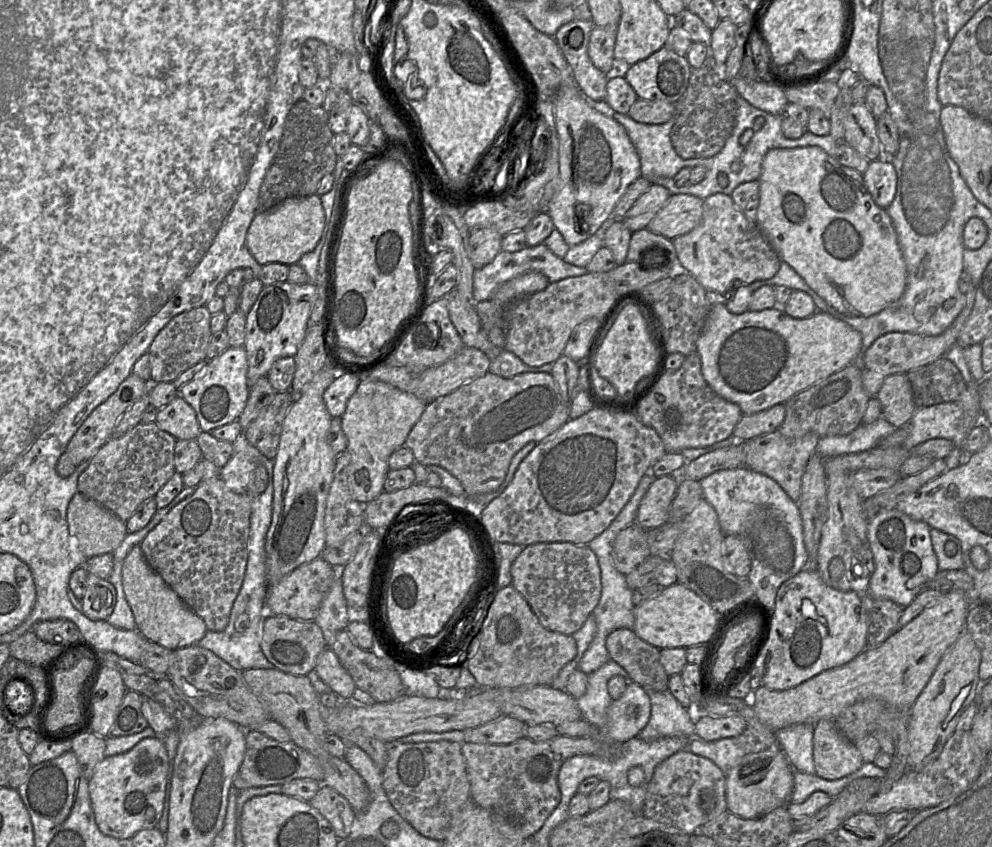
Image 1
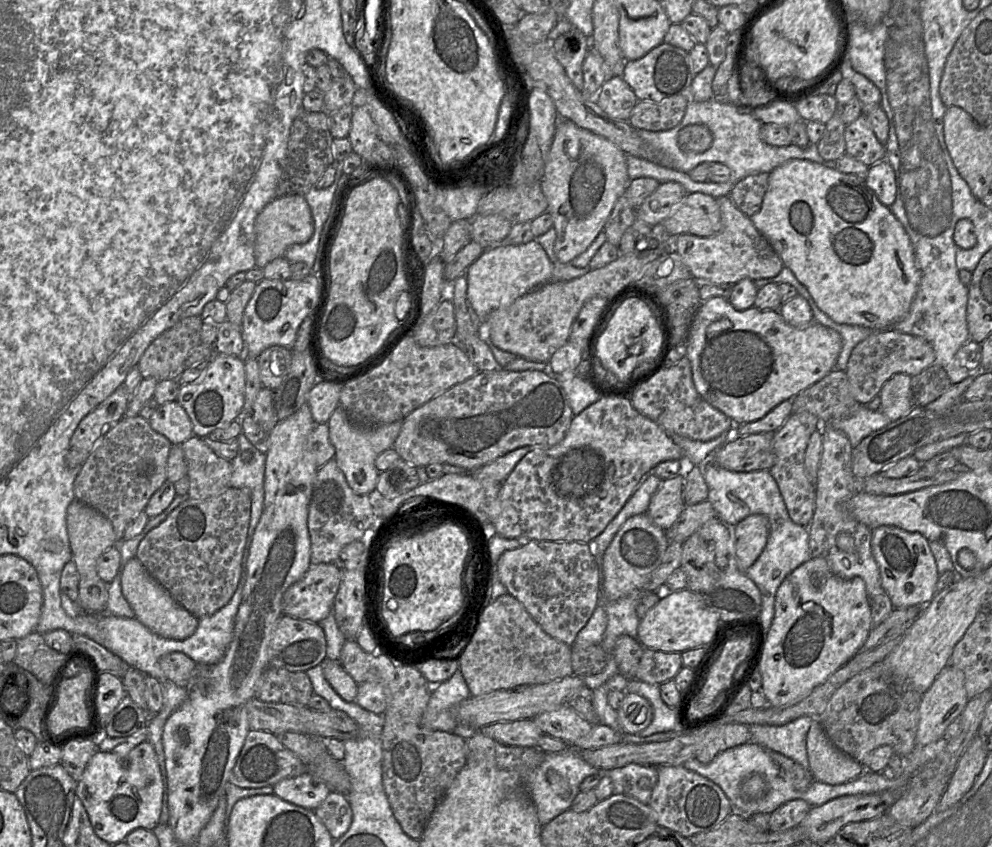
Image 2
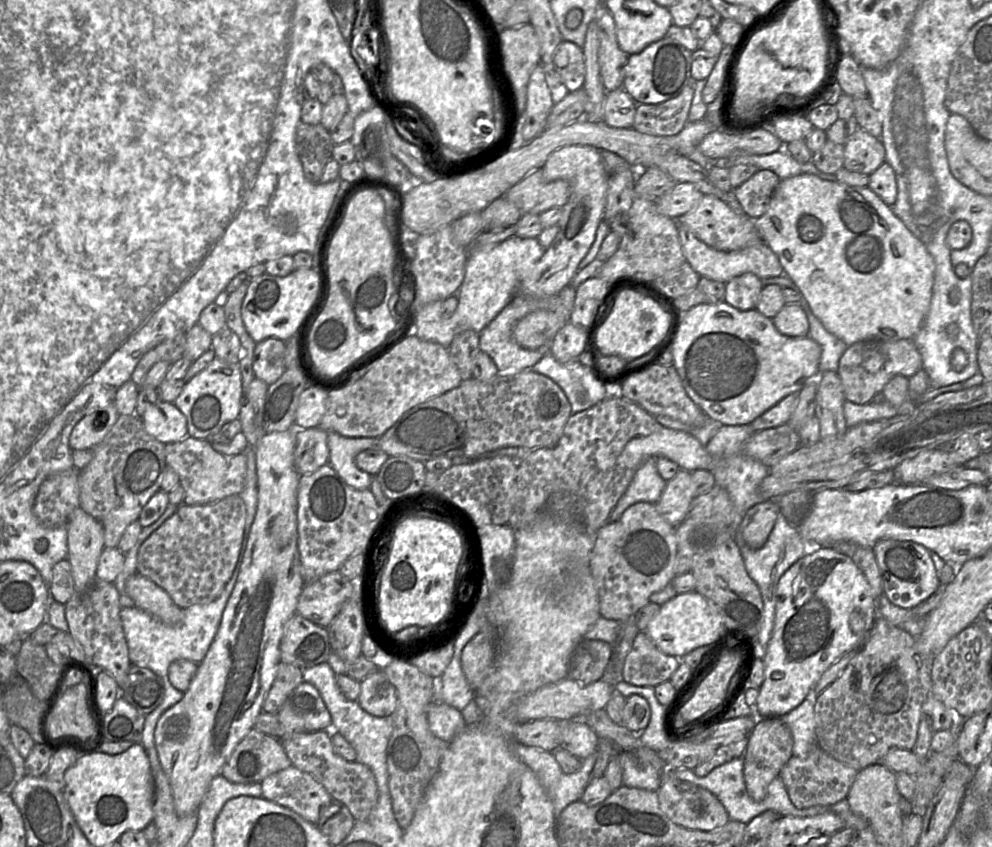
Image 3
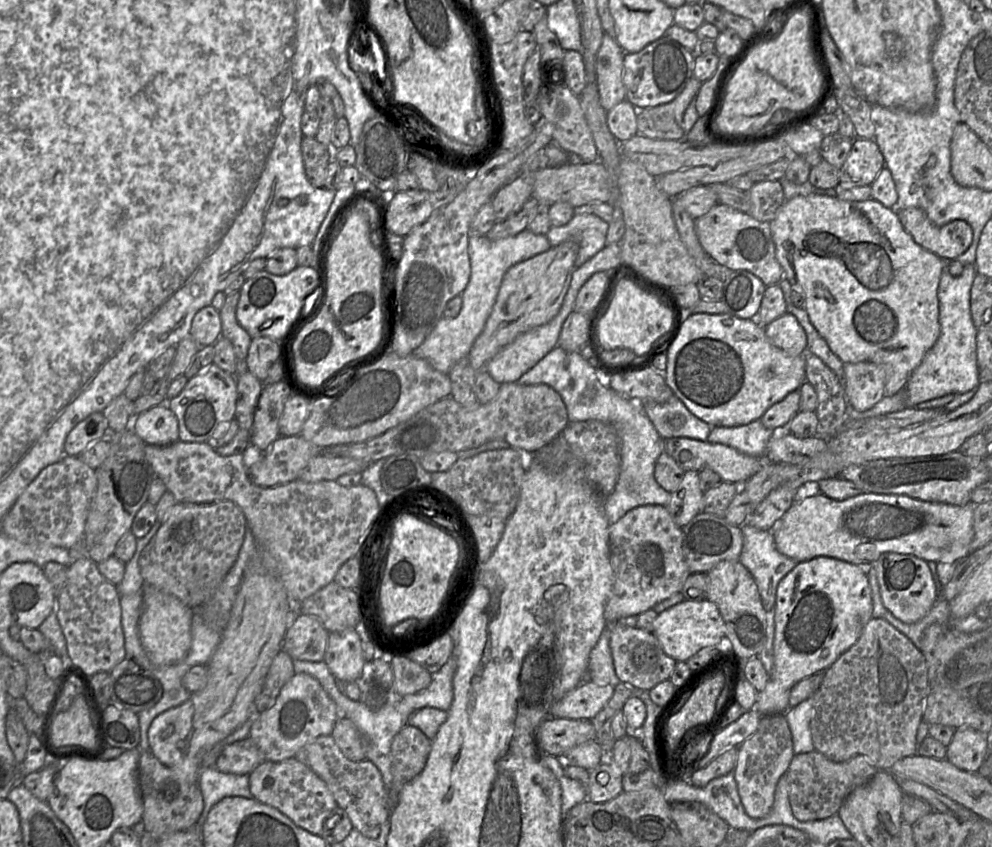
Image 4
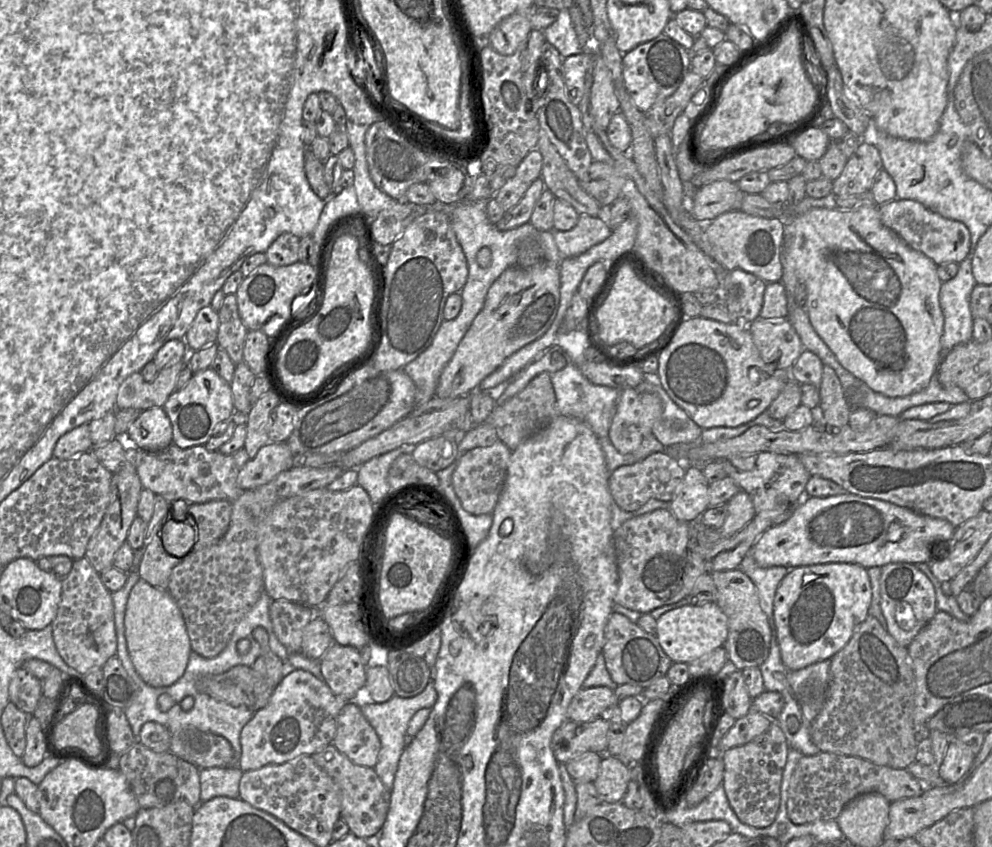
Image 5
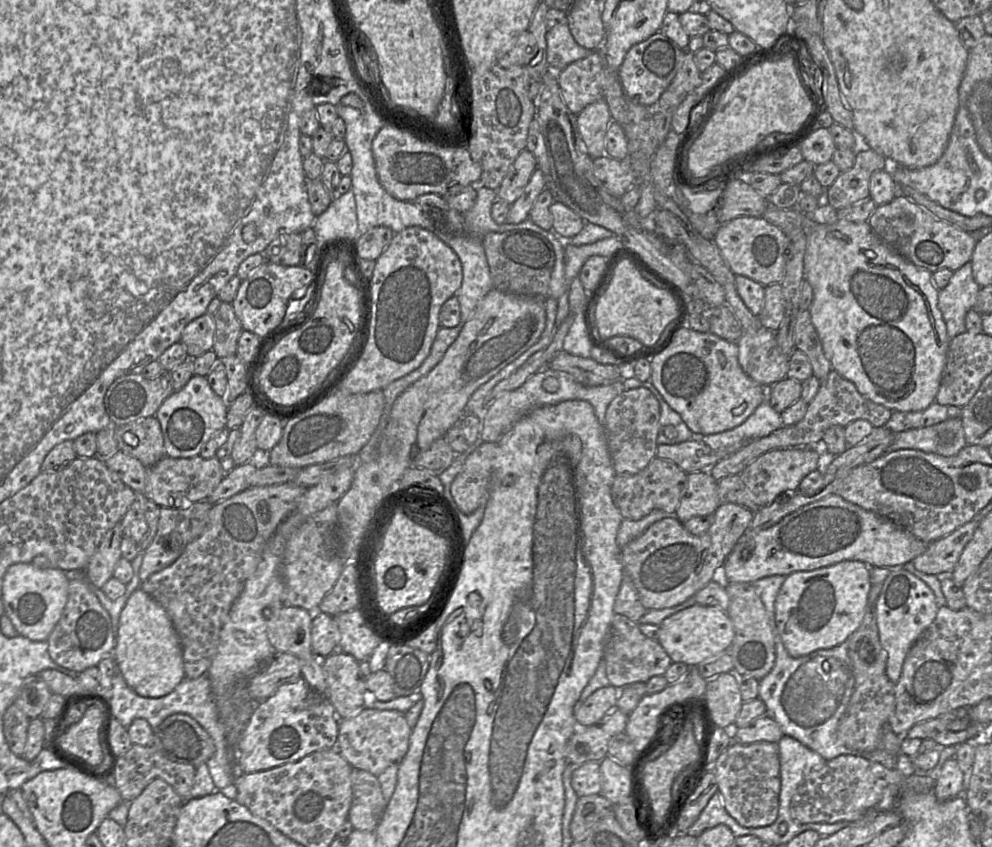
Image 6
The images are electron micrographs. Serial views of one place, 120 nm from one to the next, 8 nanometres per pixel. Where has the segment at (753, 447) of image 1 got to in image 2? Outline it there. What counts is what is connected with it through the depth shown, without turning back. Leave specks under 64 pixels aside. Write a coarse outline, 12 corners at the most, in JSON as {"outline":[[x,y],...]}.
{"outline":[[792,413],[774,432],[769,472],[789,517],[808,527],[815,486],[805,451],[819,419]]}

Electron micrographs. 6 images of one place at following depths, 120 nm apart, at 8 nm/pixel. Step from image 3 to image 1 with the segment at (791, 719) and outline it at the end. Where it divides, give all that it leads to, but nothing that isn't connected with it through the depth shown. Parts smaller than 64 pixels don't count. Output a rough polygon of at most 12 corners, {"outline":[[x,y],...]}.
{"outline":[[813,723],[775,732],[794,771],[815,775]]}

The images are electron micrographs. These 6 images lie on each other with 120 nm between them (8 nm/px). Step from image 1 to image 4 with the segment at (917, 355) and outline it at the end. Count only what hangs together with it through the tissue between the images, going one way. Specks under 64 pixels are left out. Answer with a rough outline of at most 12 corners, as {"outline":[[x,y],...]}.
{"outline":[[872,362],[844,363],[849,406],[872,408],[885,396],[887,372]]}

